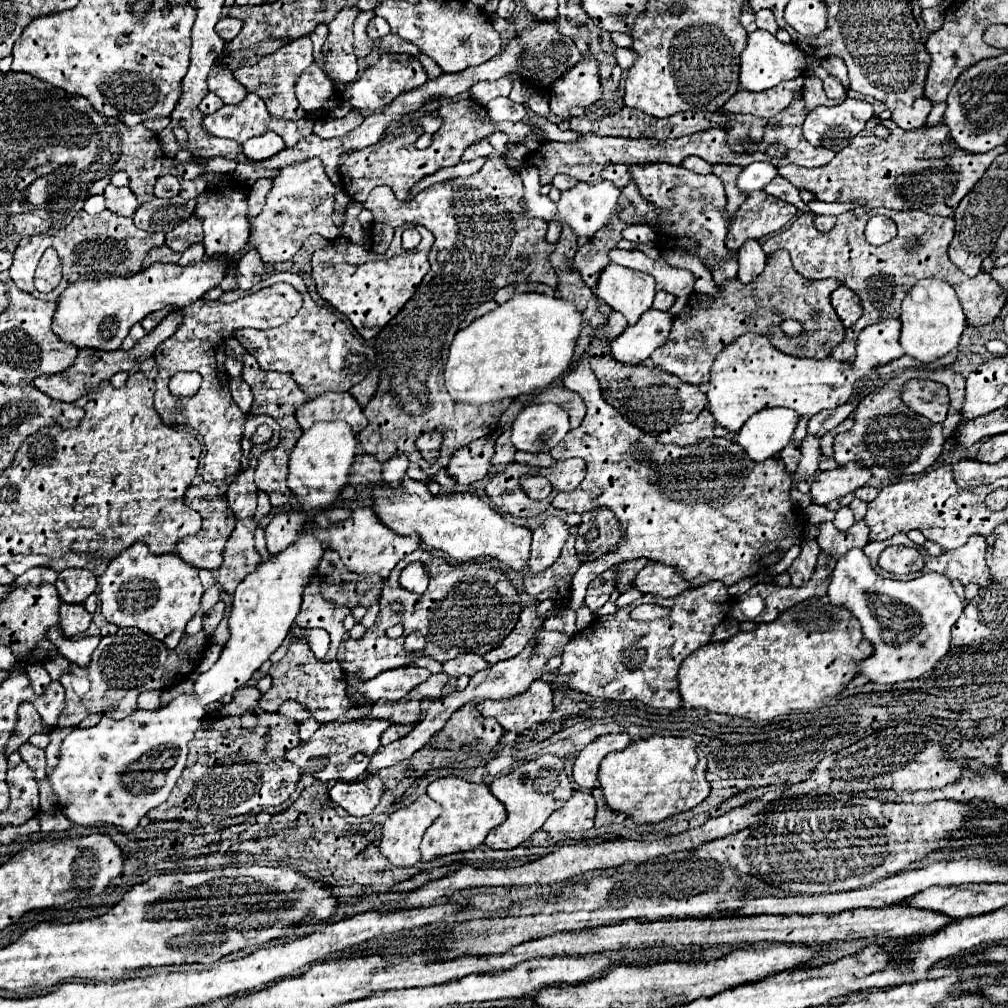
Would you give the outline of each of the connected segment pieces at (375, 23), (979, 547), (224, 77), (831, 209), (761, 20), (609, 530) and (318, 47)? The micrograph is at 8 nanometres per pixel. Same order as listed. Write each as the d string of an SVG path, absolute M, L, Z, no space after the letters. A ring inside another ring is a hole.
M374 17L374 19L370 19L366 31L368 31L368 37L370 39L378 39L378 37L388 35L390 33L390 27L388 27L388 23L382 17Z
M970 537L966 545L946 551L940 557L932 557L924 547L916 547L924 557L924 571L940 571L942 575L950 579L958 579L962 585L976 583L980 587L986 587L990 581L990 573L984 561L986 541L984 537Z
M216 63L208 73L208 89L214 91L224 103L240 103L240 99L244 99L248 93L246 87L232 77L232 71L216 67Z
M810 201L808 207L816 213L816 215L834 215L838 216L846 211L853 210L853 203L822 203L822 201Z
M762 9L762 11L756 13L756 25L758 25L758 29L770 31L772 35L778 31L778 23L774 19L774 13L772 11L766 11L766 9Z
M598 507L592 512L582 513L582 522L575 541L576 551L586 557L582 561L592 561L602 553L608 553L608 549L616 547L618 539L620 539L620 527L612 511L608 511L606 507ZM590 529L598 529L598 537L594 541L586 542L585 535Z
M322 23L310 33L310 39L314 43L314 61L320 65L322 65L322 43L326 41L326 37L328 37L328 23Z

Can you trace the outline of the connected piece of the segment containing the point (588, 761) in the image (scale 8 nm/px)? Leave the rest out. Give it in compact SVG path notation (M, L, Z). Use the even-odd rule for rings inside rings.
M610 733L594 739L590 745L586 745L580 755L574 761L574 781L580 787L592 789L598 787L598 765L610 751L622 751L630 745L630 737L626 733Z

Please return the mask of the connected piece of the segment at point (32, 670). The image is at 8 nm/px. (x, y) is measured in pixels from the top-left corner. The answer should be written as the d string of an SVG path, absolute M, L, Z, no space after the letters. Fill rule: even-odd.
M38 663L38 665L28 665L28 667L26 667L26 675L28 675L28 679L30 679L32 689L34 689L38 695L42 695L42 691L46 691L46 687L48 687L50 681L52 681L42 663Z

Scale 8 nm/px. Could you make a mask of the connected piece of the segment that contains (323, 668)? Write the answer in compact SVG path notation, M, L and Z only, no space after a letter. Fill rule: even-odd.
M294 625L290 631L292 631L292 639L288 645L288 653L270 667L272 687L262 695L260 707L264 711L276 711L286 699L294 699L300 705L304 705L318 723L336 721L344 711L352 706L346 694L346 675L344 671L340 673L340 661L338 659L332 659L332 661L316 659L308 641L302 639L304 629L300 625Z

